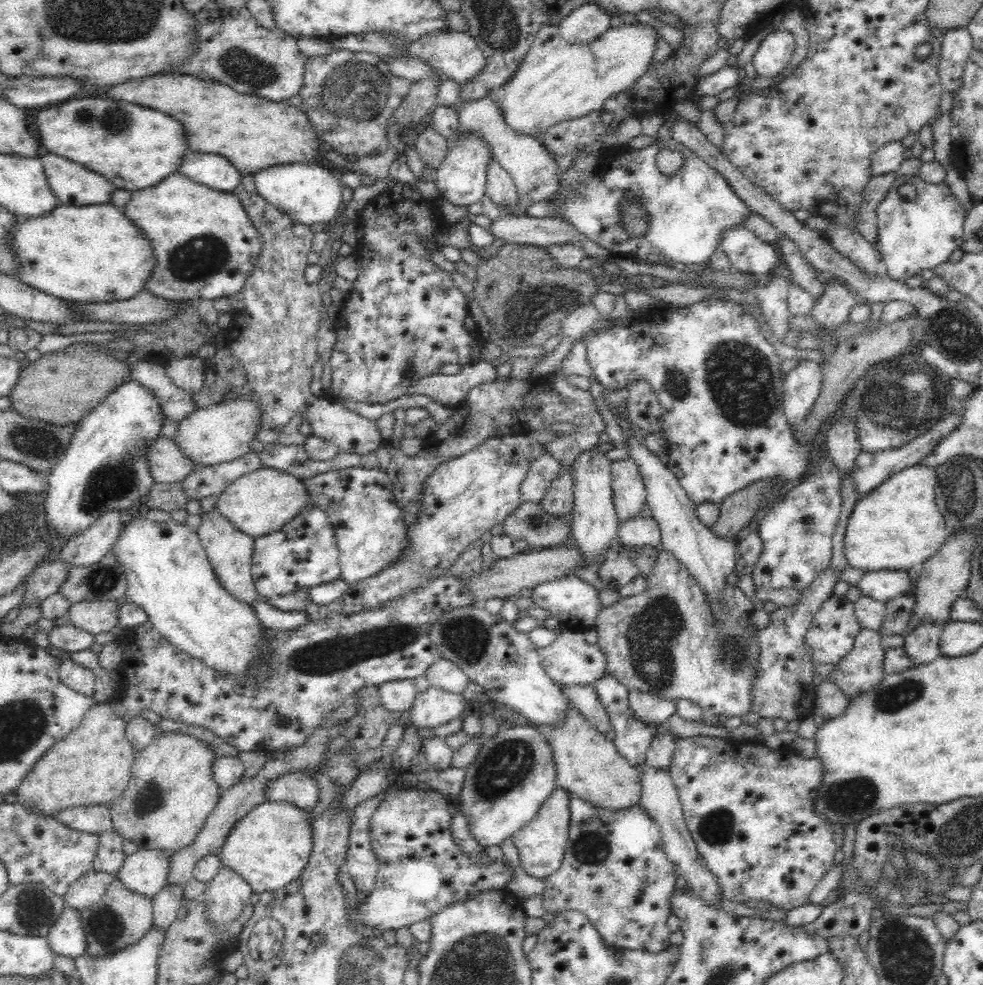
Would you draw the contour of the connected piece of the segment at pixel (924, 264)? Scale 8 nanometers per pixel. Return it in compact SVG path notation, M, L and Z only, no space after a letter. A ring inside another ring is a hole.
M919 175L896 177L892 188L889 188L887 195L876 208L876 242L872 244L880 262L886 267L886 275L892 280L905 280L909 276L918 275L921 270L930 270L946 262L962 242L962 232L964 232L962 228L966 214L964 205L956 199L956 195L950 191L946 182L928 184ZM908 183L914 184L917 190L916 198L910 202L898 194L898 187Z

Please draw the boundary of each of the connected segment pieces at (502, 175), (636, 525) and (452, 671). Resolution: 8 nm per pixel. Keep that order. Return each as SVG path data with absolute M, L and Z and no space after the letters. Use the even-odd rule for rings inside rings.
M494 158L486 166L486 182L485 196L490 197L499 207L516 204L519 199L517 186L510 174Z
M640 517L621 522L617 530L617 545L624 548L656 547L661 542L661 528L654 517Z
M442 656L426 668L424 675L430 687L435 686L451 693L462 693L469 683L466 673Z

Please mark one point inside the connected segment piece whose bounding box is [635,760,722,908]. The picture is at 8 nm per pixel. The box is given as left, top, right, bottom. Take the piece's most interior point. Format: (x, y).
(659, 798)

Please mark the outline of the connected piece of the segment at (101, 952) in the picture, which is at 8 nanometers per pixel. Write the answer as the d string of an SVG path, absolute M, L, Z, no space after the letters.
M114 878L104 896L81 911L81 925L86 936L85 953L92 957L106 956L140 941L153 928L152 916L151 897L128 891L120 880Z

